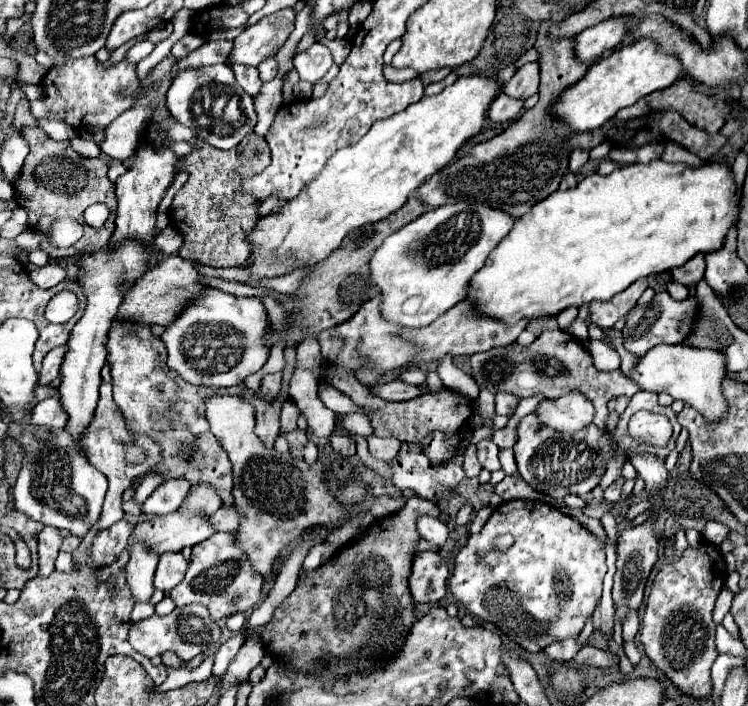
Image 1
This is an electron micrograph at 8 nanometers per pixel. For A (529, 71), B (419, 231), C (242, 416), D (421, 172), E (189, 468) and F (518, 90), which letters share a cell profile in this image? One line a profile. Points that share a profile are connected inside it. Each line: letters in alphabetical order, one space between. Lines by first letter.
A F
B
C
D
E

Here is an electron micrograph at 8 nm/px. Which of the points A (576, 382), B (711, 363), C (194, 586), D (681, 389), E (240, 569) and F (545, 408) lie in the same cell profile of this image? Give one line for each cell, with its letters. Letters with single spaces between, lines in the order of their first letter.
A
B D
C E
F

